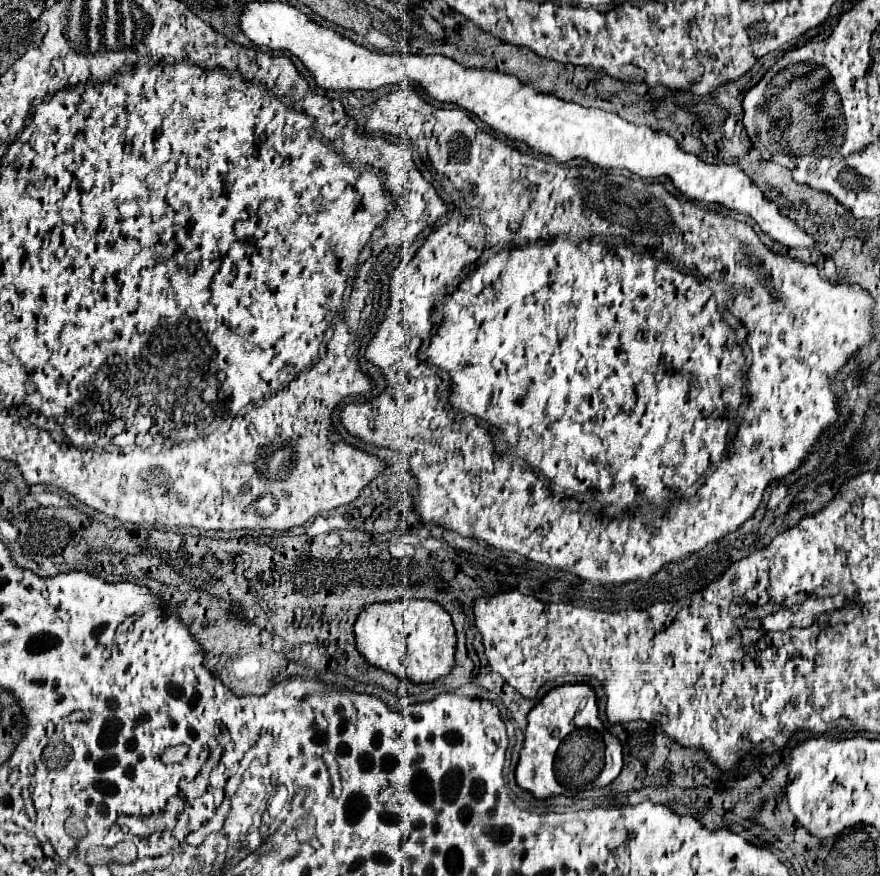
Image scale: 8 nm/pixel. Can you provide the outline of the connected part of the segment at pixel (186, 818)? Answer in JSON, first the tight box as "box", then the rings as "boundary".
{"box":[172,775,228,839],"boundary":[[[225,775],[225,780],[216,788],[214,793],[206,791],[206,793],[193,800],[188,800],[190,806],[182,810],[177,816],[175,829],[172,831],[173,836],[178,839],[183,839],[187,824],[190,823],[190,832],[195,831],[197,824],[198,829],[216,813],[216,809],[224,798],[224,790],[228,781],[228,776]]]}

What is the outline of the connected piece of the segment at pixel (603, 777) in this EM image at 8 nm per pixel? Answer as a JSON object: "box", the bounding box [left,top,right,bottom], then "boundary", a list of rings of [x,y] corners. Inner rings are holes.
{"box":[515,684,623,798],"boundary":[[[564,684],[559,688],[553,688],[527,716],[527,734],[525,734],[525,744],[519,756],[519,764],[515,770],[517,784],[531,792],[535,798],[549,798],[555,794],[565,794],[565,796],[575,796],[577,792],[589,790],[589,788],[601,788],[613,782],[623,766],[623,752],[621,744],[615,736],[611,736],[603,722],[599,720],[599,708],[597,708],[597,696],[593,688],[588,684]],[[585,740],[587,748],[579,752],[579,742]]]}

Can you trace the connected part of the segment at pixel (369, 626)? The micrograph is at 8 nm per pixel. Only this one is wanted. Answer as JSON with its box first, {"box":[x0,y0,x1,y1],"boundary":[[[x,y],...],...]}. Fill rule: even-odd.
{"box":[353,598,455,682],"boundary":[[[401,598],[367,604],[355,620],[353,634],[359,654],[369,664],[413,682],[433,682],[453,666],[455,628],[449,614],[431,600]]]}

